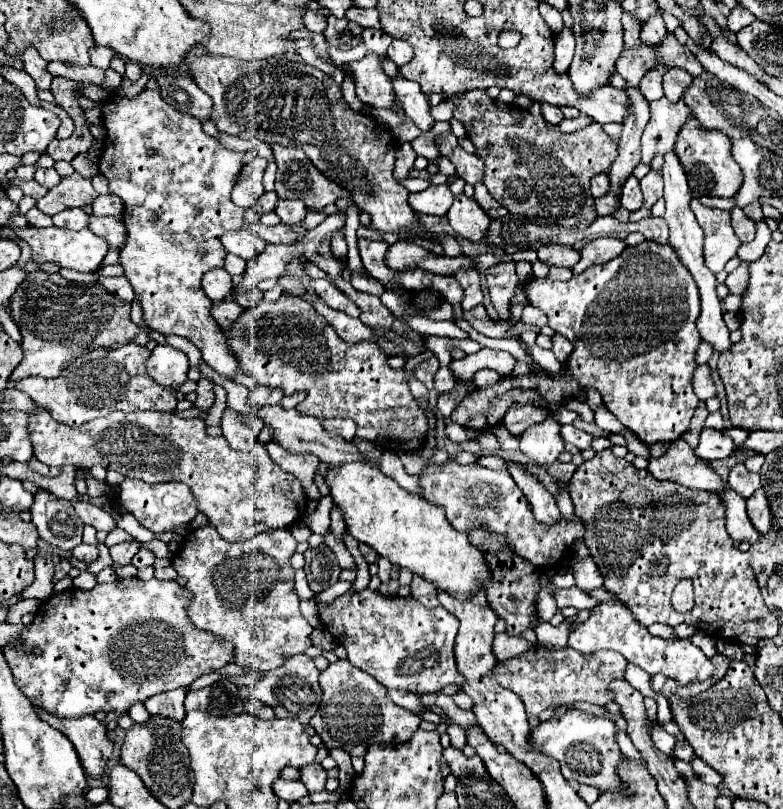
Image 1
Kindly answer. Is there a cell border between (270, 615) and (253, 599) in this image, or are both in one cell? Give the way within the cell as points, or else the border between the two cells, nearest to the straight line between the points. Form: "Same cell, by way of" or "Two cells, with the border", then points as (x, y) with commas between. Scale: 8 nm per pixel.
Same cell, by way of (251, 613)

